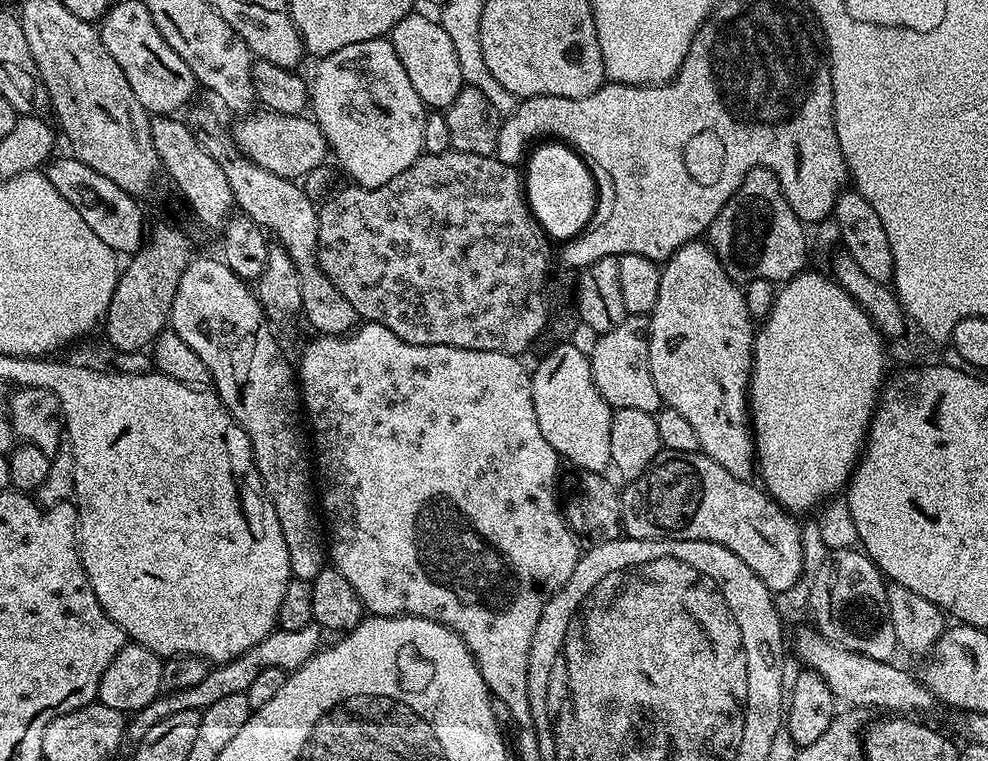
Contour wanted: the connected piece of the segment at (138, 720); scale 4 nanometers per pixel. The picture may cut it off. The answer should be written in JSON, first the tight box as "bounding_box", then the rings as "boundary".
{"bounding_box":[126,623,318,742],"boundary":[[[315,623],[302,626],[302,630],[273,630],[266,638],[262,638],[262,642],[258,642],[258,646],[250,646],[250,650],[246,650],[246,654],[225,664],[209,667],[206,678],[202,678],[202,682],[198,682],[186,690],[164,692],[154,702],[150,702],[150,706],[135,713],[126,724],[127,739],[132,742],[142,739],[159,720],[170,718],[170,714],[178,714],[182,710],[200,712],[214,706],[214,702],[218,702],[218,698],[226,698],[226,694],[247,692],[250,682],[254,682],[254,678],[258,678],[258,674],[263,668],[280,668],[289,674],[295,672],[311,656],[316,655],[318,651],[316,632],[318,633],[318,628]]]}

